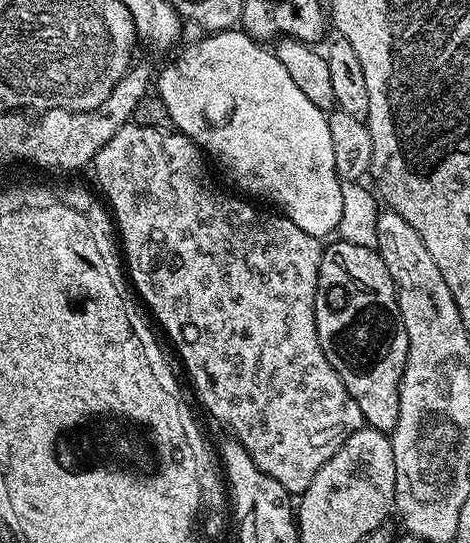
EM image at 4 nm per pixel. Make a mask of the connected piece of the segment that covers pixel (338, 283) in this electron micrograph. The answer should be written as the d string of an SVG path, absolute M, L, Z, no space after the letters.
M359 240L331 241L328 241L323 248L315 297L319 343L325 352L325 360L333 364L349 396L357 400L357 408L361 408L364 423L375 430L390 432L397 424L399 385L409 356L409 336L405 332L405 324L399 319L399 301L395 285L389 276L389 268L385 268L381 260L378 249Z

